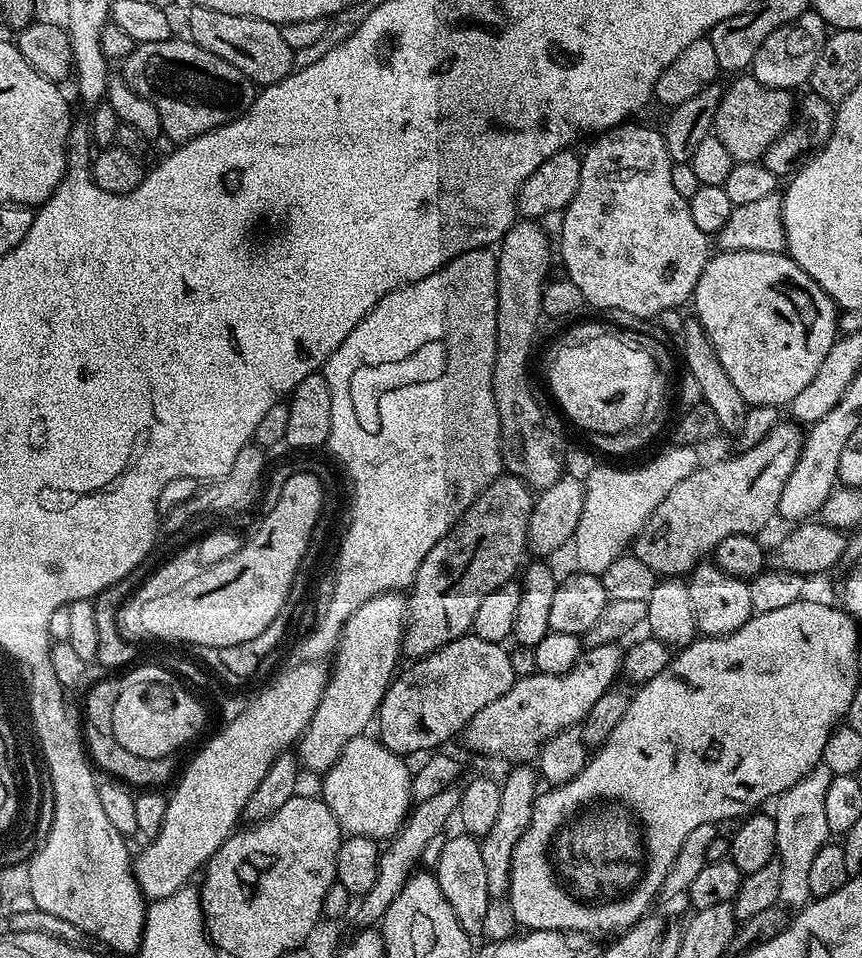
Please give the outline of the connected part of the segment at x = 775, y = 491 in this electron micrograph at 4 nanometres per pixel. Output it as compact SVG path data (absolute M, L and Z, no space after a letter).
M781 422L762 438L752 448L737 451L737 456L729 460L716 460L713 464L701 463L690 478L682 478L662 502L658 502L658 510L650 514L646 526L637 534L630 545L631 555L642 558L650 570L654 570L660 578L684 578L691 573L697 564L705 559L707 554L715 553L718 542L730 534L746 534L751 536L759 533L759 528L764 528L771 522L772 516L777 515L776 507L778 498L782 498L782 486L786 486L786 478L794 470L804 446L805 433L801 425L795 422Z

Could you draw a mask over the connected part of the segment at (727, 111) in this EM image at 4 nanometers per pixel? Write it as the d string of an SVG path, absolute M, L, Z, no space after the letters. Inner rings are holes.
M750 74L735 77L732 85L724 88L724 96L716 111L714 135L730 150L733 161L763 161L766 150L788 129L794 119L794 96L789 89L762 86Z

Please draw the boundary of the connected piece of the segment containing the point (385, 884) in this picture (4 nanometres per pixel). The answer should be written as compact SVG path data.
M456 786L434 794L434 798L419 801L409 811L404 827L383 845L378 862L378 878L374 878L374 886L370 886L365 896L359 897L351 913L350 920L356 923L357 929L376 928L383 921L386 910L390 910L390 902L398 898L398 894L402 892L402 886L406 884L412 873L417 871L422 858L422 850L426 850L430 838L441 835L445 831L443 828L447 826L448 819L451 816L453 819L459 811L460 788Z

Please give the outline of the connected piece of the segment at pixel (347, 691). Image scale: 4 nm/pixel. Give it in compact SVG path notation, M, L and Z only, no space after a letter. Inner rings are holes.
M400 592L378 594L350 614L334 653L336 665L331 665L318 710L314 710L314 718L310 718L308 729L298 741L298 759L305 773L328 772L338 762L338 754L342 754L346 742L365 735L369 731L368 723L377 719L382 698L397 675L396 663L402 660L407 619L408 602Z

